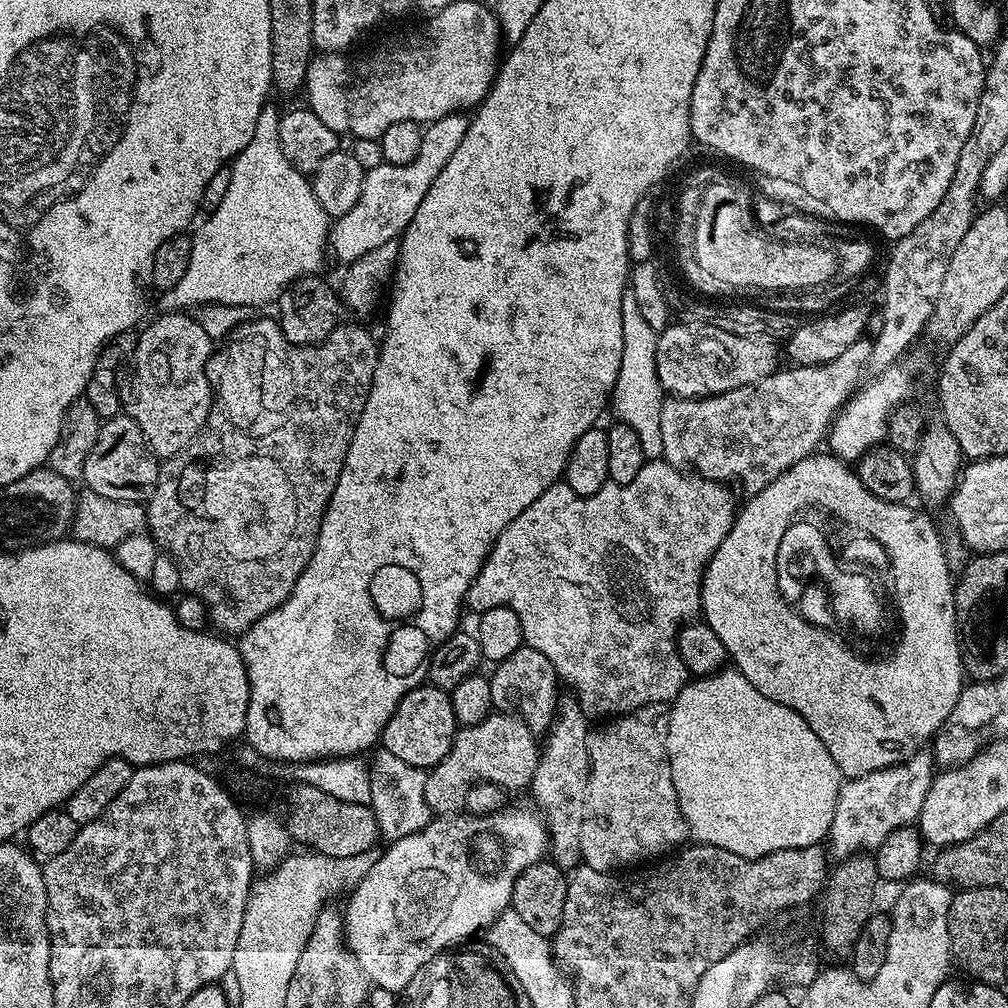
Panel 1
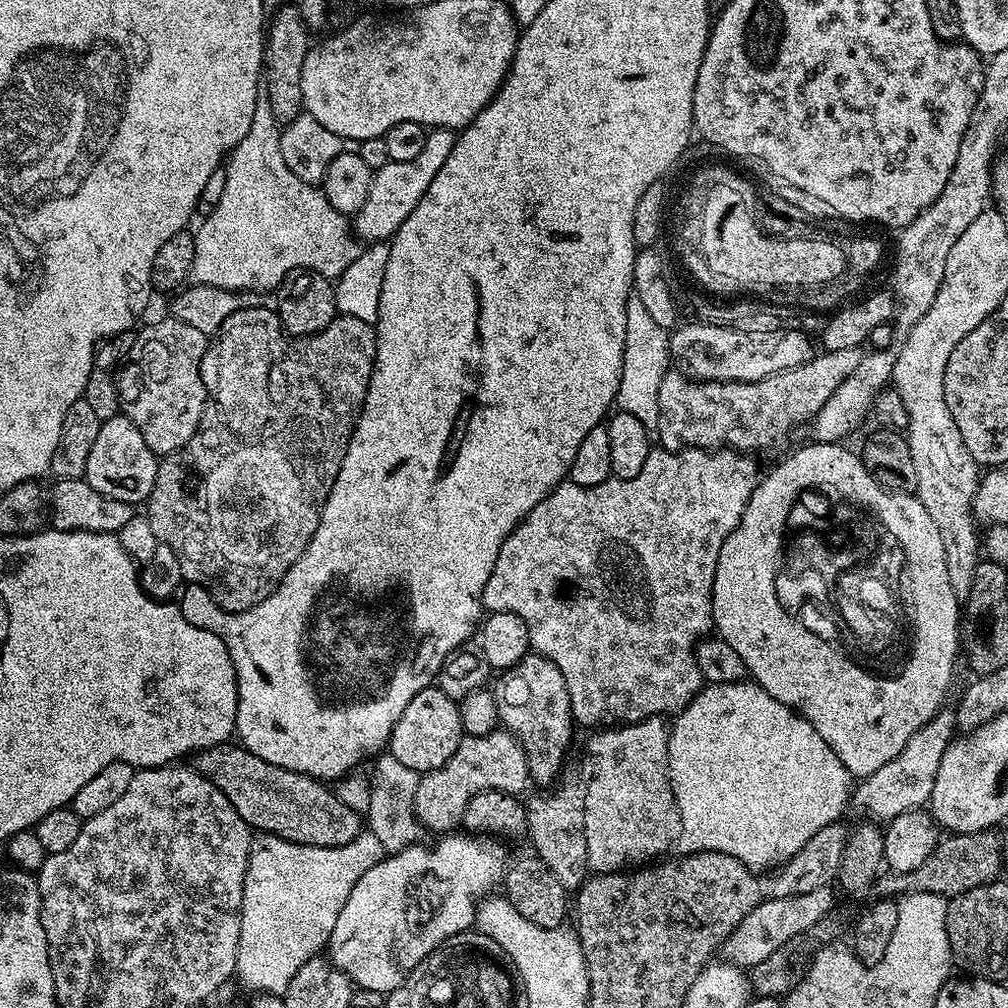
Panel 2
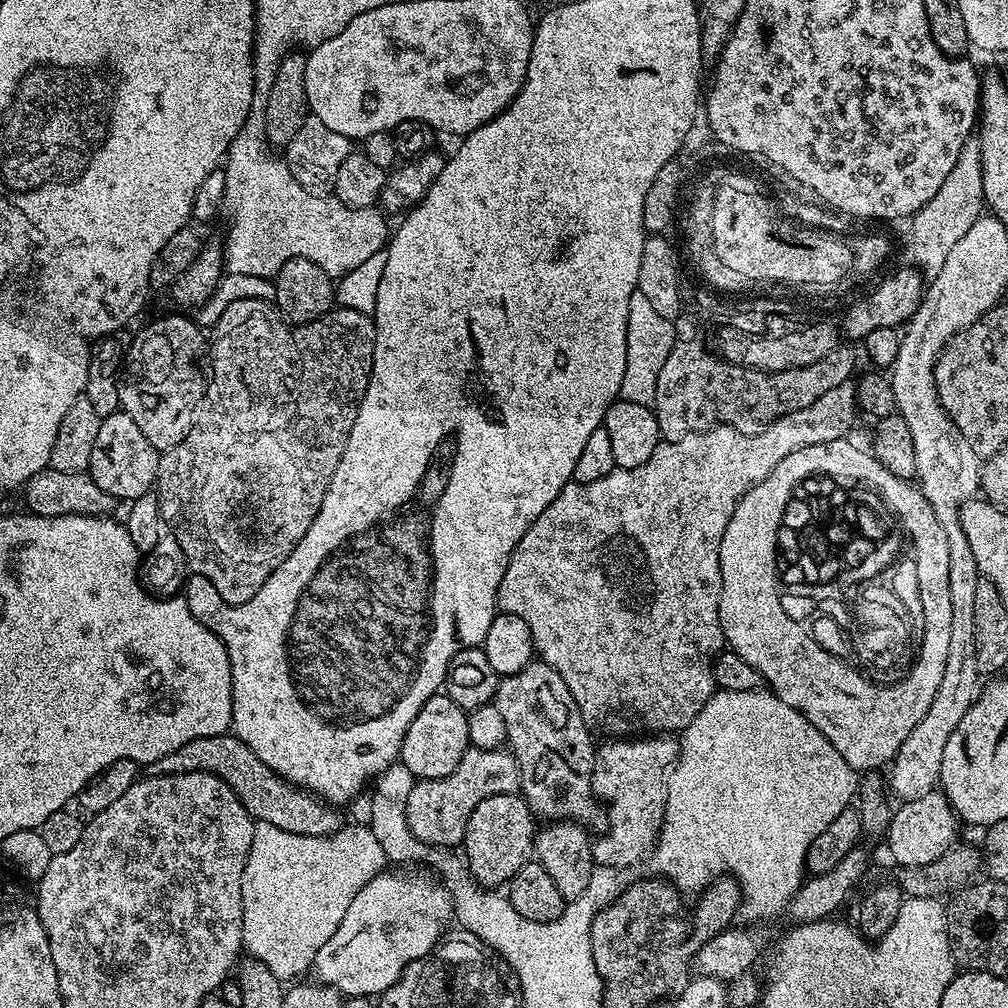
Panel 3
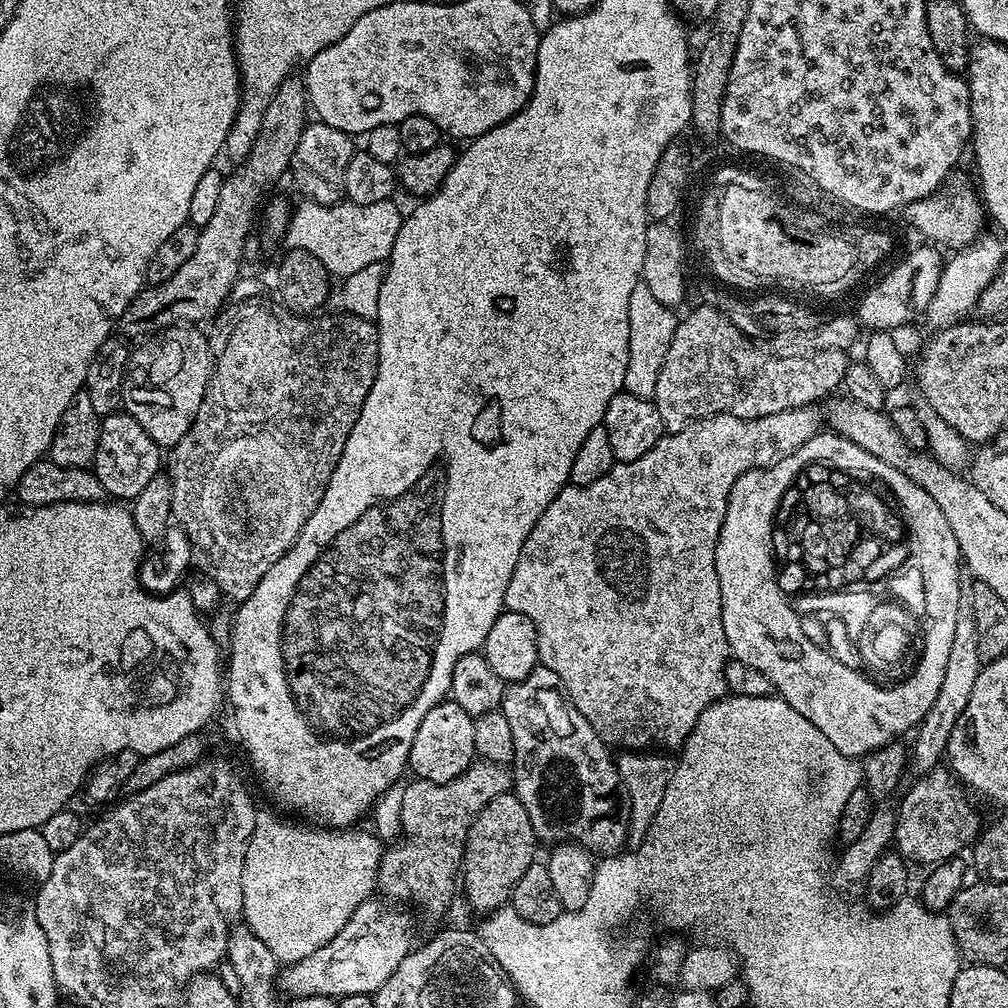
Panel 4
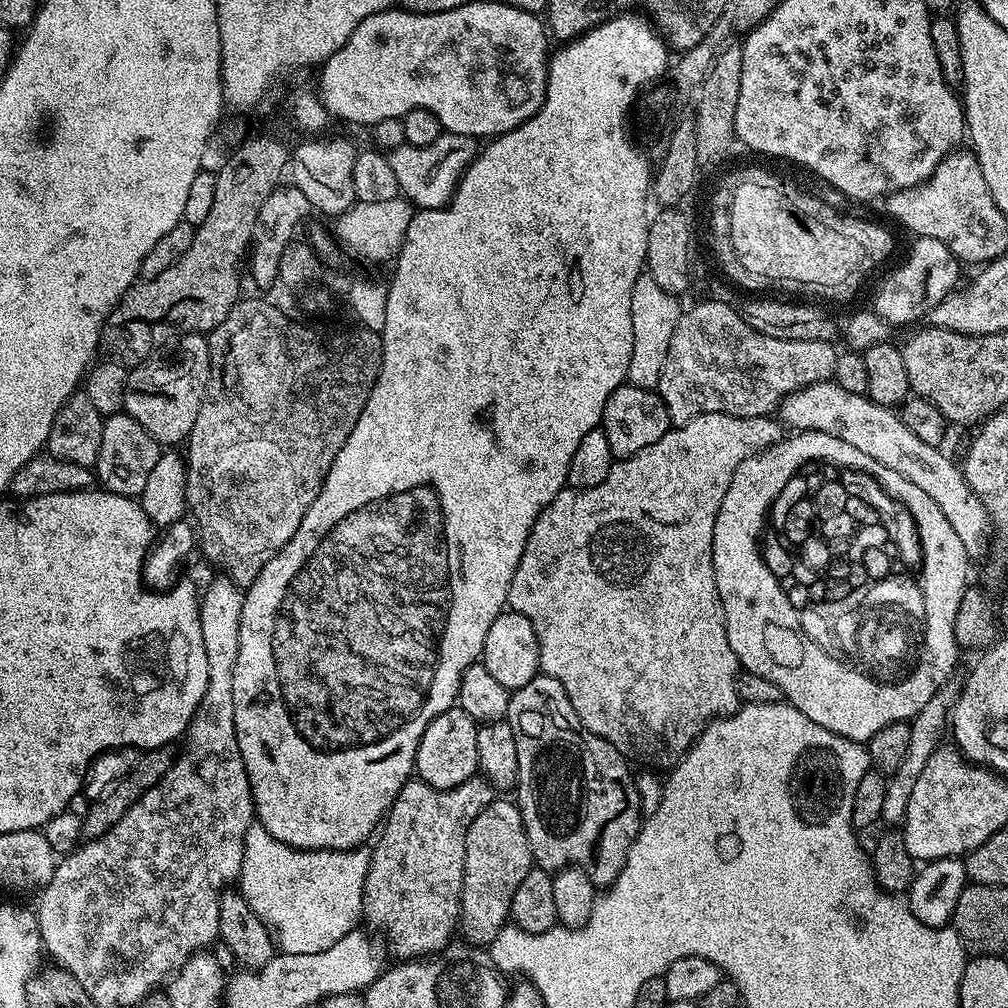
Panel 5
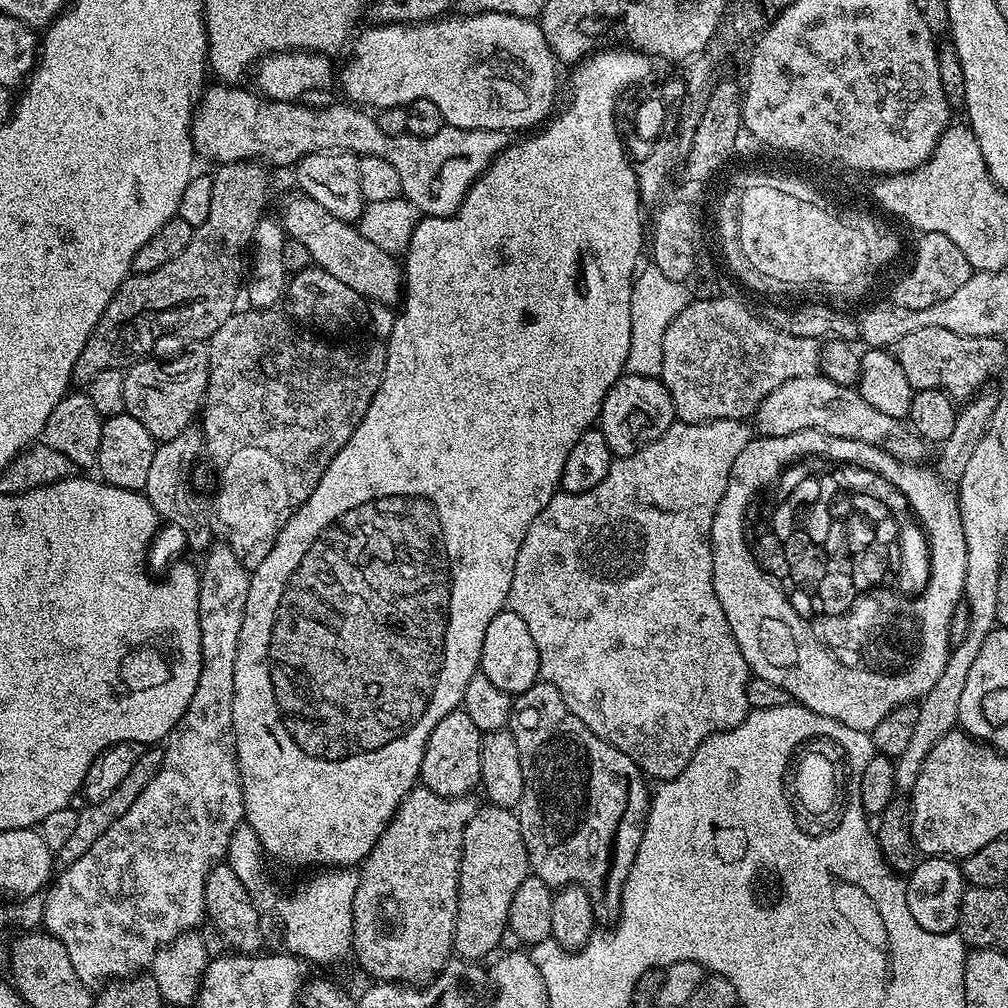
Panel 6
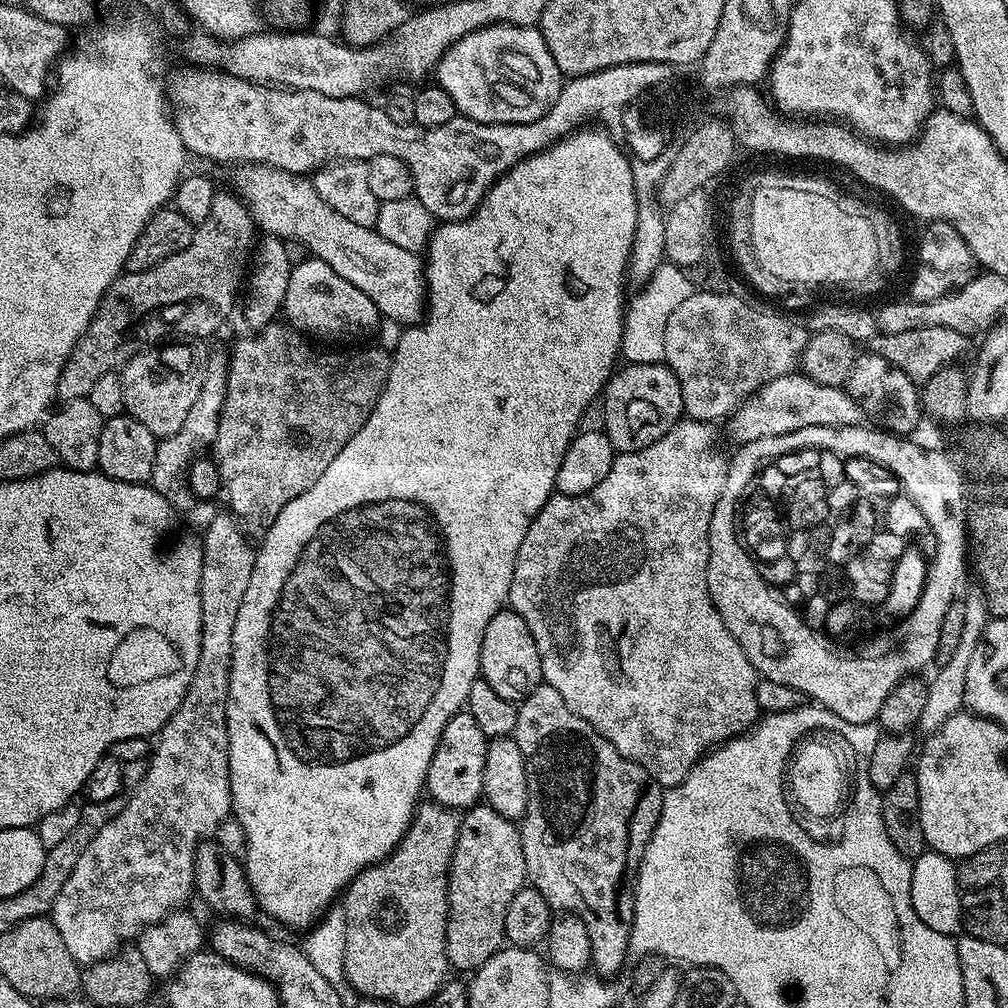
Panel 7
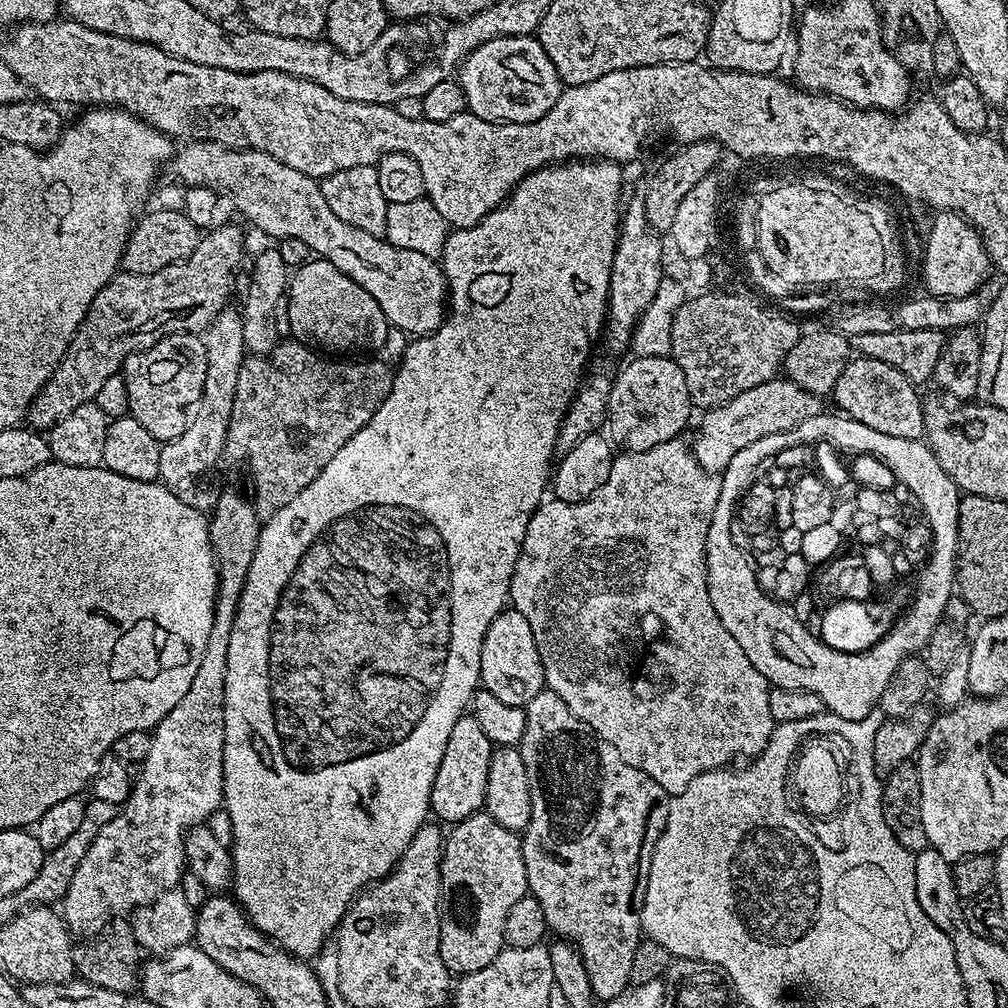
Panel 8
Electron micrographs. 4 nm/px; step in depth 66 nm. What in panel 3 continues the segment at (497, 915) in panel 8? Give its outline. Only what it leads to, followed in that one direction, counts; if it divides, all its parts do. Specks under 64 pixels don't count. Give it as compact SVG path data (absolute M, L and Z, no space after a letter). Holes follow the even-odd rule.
M494 794L478 806L474 806L474 814L470 814L470 822L466 822L466 834L462 845L462 855L468 859L468 874L480 887L496 890L507 885L522 866L533 859L536 850L537 817L533 816L530 806L519 794Z

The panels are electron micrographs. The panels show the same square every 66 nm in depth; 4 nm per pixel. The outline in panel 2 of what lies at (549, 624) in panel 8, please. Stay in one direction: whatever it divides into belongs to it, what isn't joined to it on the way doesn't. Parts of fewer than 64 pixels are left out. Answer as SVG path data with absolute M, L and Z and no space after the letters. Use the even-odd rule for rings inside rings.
M889 346L868 350L861 355L854 374L850 374L850 378L846 378L846 382L842 382L842 386L838 386L838 390L834 390L834 394L822 406L822 410L818 410L818 414L810 421L813 441L822 444L835 444L843 441L845 439L843 436L850 435L863 422L864 415L867 412L869 415L870 409L873 407L877 393L881 389L889 387L896 353L897 349ZM656 446L648 453L642 474L634 474L634 478L609 478L593 488L578 486L569 479L563 480L545 500L538 502L538 506L530 510L528 517L509 534L506 542L502 542L498 562L494 564L494 570L480 595L483 611L513 612L518 614L518 618L522 618L522 622L526 622L532 643L531 651L535 655L545 656L547 660L554 662L554 666L558 666L558 670L562 670L562 678L566 678L566 690L570 694L572 718L579 727L581 724L584 728L592 728L588 730L603 730L609 726L637 724L639 720L651 716L667 717L682 711L705 687L706 683L695 660L695 650L697 644L714 628L712 591L722 542L726 542L728 535L738 526L750 494L758 483L758 471L756 472L756 464L752 460L755 459L751 455L727 446L715 450L687 447L678 452Z

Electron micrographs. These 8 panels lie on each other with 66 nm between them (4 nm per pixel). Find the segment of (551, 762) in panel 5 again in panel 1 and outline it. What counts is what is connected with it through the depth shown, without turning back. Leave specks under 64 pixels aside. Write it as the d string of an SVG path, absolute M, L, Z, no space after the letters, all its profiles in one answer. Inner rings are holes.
M527 646L514 650L510 658L499 661L490 672L490 698L495 711L517 716L537 734L547 733L556 719L556 707L562 695L562 681L556 675L550 658Z

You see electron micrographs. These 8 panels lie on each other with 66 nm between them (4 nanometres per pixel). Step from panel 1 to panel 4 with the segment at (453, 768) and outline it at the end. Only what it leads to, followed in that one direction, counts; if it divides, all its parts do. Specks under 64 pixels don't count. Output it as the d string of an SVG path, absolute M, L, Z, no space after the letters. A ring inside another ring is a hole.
M477 758L473 760L472 765L470 765L466 770L462 770L462 774L458 774L458 778L450 778L450 782L442 782L439 784L438 782L417 780L415 778L409 779L409 781L404 784L404 793L402 794L402 802L400 803L400 830L402 833L402 839L399 842L393 843L391 846L383 849L380 857L380 865L378 866L378 878L376 879L378 892L381 897L387 898L389 901L404 902L400 900L409 900L410 903L417 904L422 911L429 912L432 916L440 916L448 907L451 906L452 895L454 895L455 892L458 892L458 873L462 868L468 827L472 825L474 818L478 818L478 814L482 810L482 806L486 806L486 802L490 802L498 794L506 794L507 792L513 791L514 785L512 783L512 773L507 767L505 767L505 765L495 764L489 760Z

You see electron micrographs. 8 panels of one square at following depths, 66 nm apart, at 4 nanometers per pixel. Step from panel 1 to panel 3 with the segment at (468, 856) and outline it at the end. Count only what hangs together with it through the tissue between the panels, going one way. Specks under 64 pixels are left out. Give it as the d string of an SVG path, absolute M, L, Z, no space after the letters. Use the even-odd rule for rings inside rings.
M385 870L366 882L366 886L354 894L354 902L350 902L330 942L318 950L311 975L316 975L313 977L319 983L330 985L344 998L376 998L394 986L410 962L422 959L441 943L444 927L453 919L451 895L443 883L432 876L424 872Z

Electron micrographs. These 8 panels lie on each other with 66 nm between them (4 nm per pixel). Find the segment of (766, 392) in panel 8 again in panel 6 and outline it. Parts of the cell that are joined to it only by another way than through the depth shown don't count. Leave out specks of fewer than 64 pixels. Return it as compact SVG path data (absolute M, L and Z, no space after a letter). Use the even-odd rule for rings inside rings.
M823 374L790 378L790 382L782 382L778 390L770 390L770 394L766 394L766 398L762 398L762 402L756 407L754 428L762 436L794 434L794 430L822 430L838 438L854 438L858 442L870 442L870 446L886 450L895 460L909 462L923 461L926 448L925 441L907 423L890 418L890 414L882 414L882 410L874 410L874 406L870 406L870 402L866 402L866 398L862 398L855 387L838 386L838 382Z

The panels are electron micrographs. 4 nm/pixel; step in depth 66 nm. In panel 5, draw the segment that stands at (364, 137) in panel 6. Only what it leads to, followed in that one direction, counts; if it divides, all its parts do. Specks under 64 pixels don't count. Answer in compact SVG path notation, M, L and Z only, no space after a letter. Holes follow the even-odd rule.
M444 132L435 142L430 142L430 146L410 146L404 143L402 146L391 149L387 153L387 157L395 176L398 177L400 196L403 199L417 209L443 208L456 193L456 187L460 185L460 179L464 177L464 172L468 169L468 164L476 156L477 151L478 144L473 137Z

